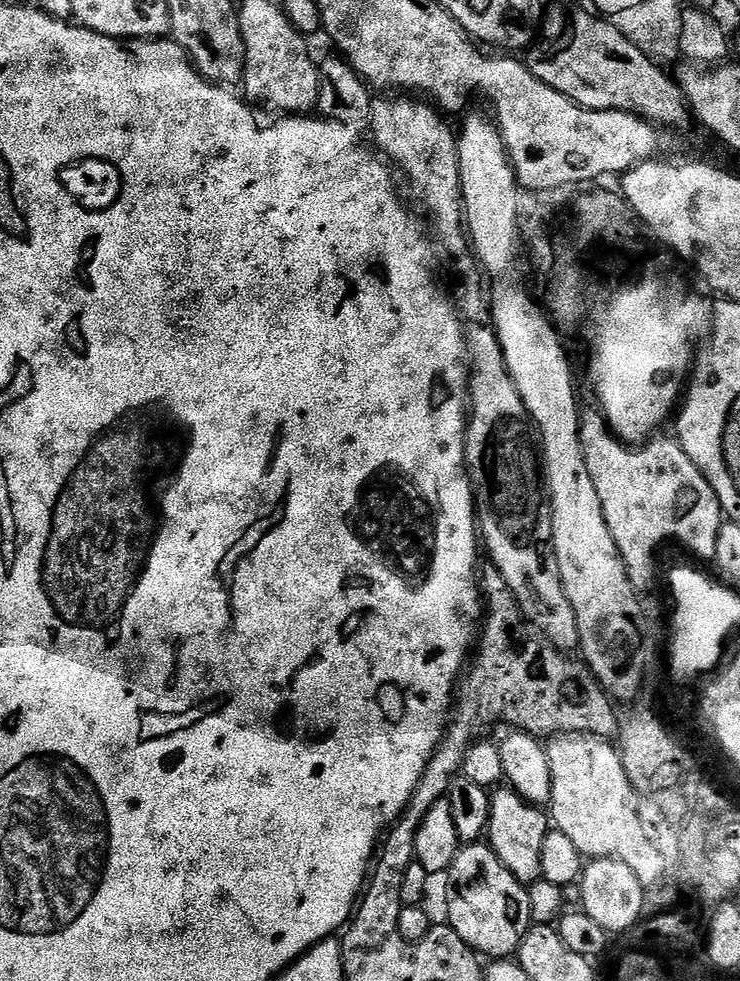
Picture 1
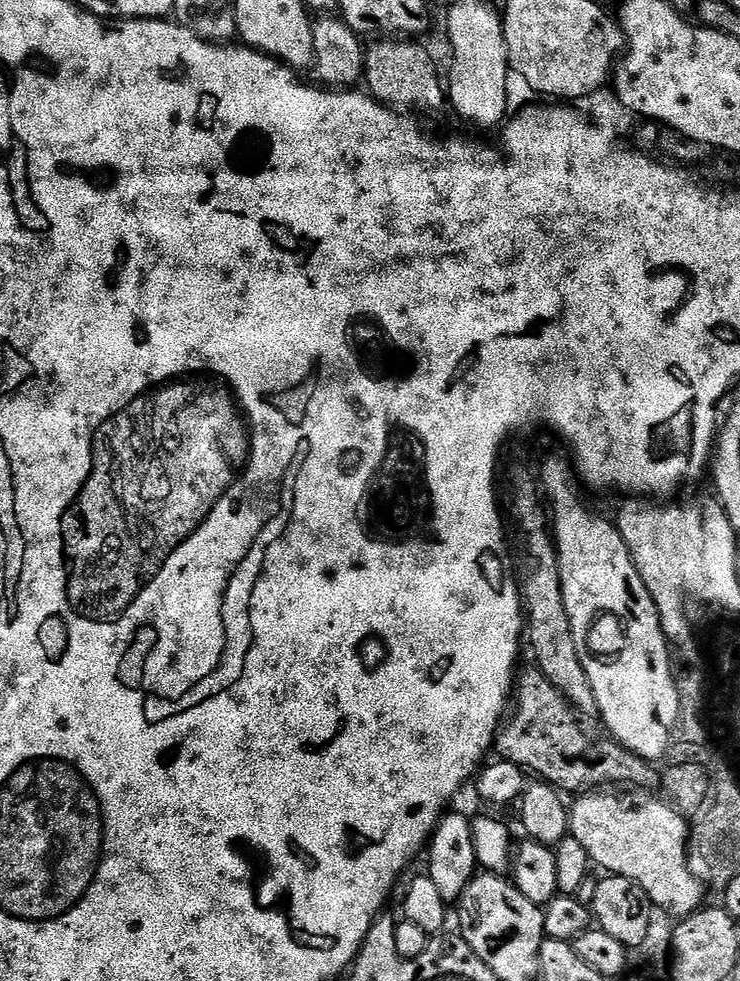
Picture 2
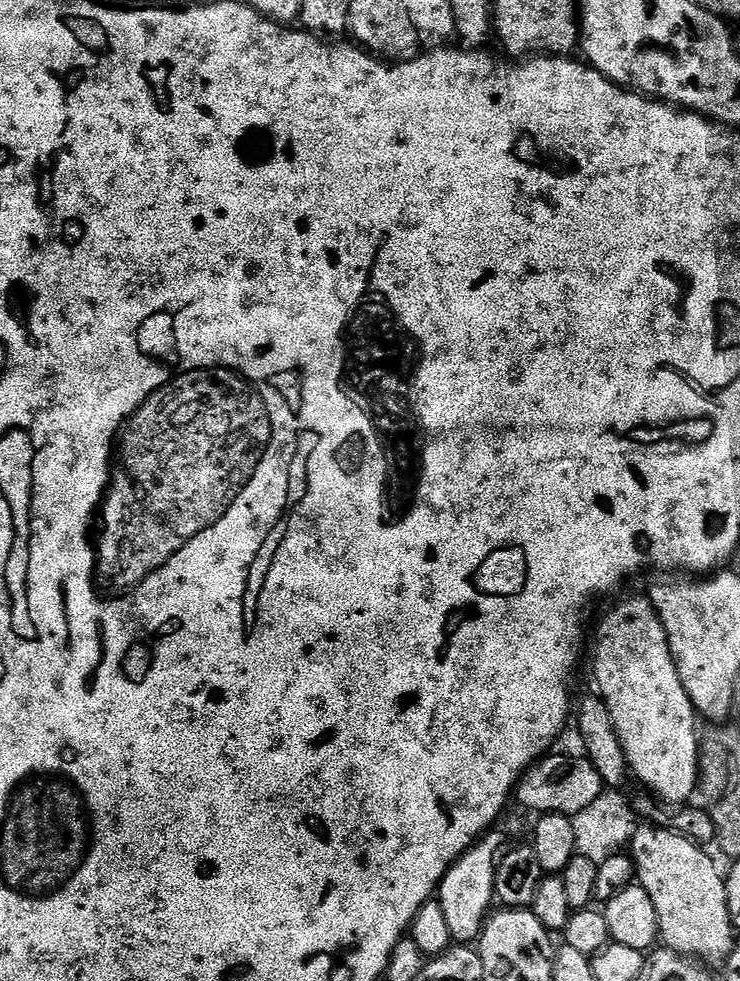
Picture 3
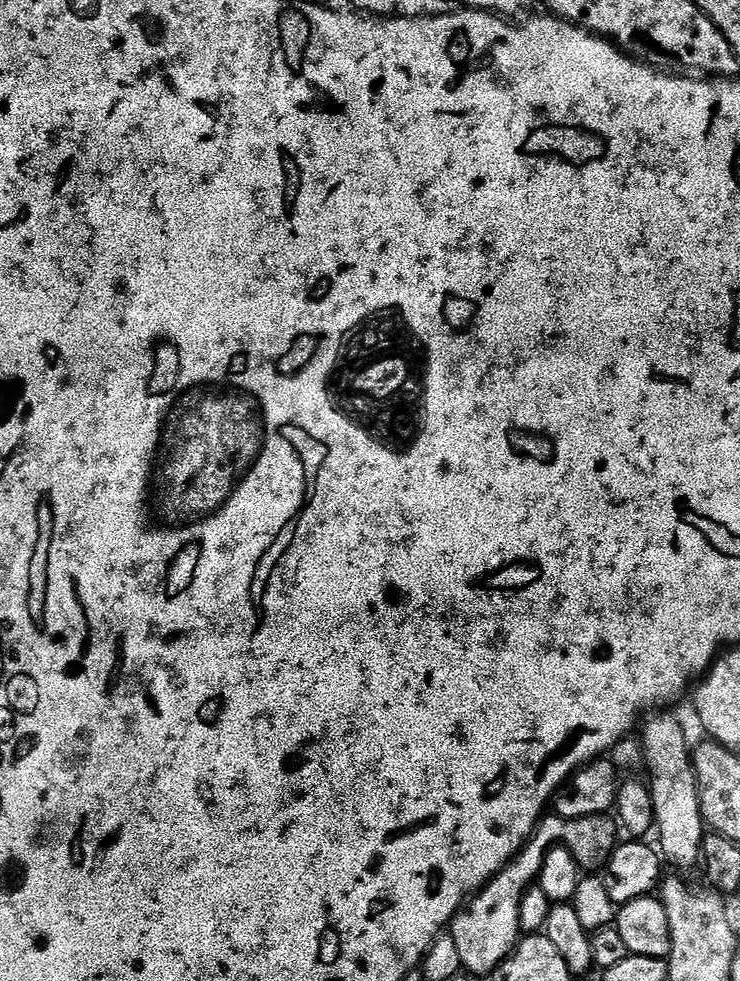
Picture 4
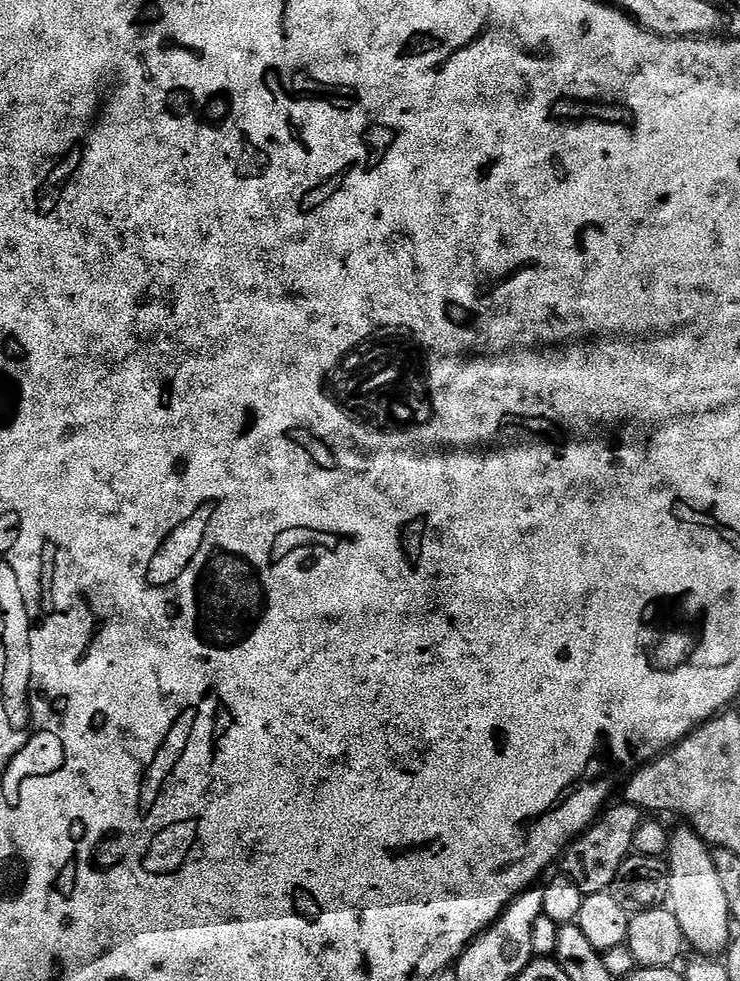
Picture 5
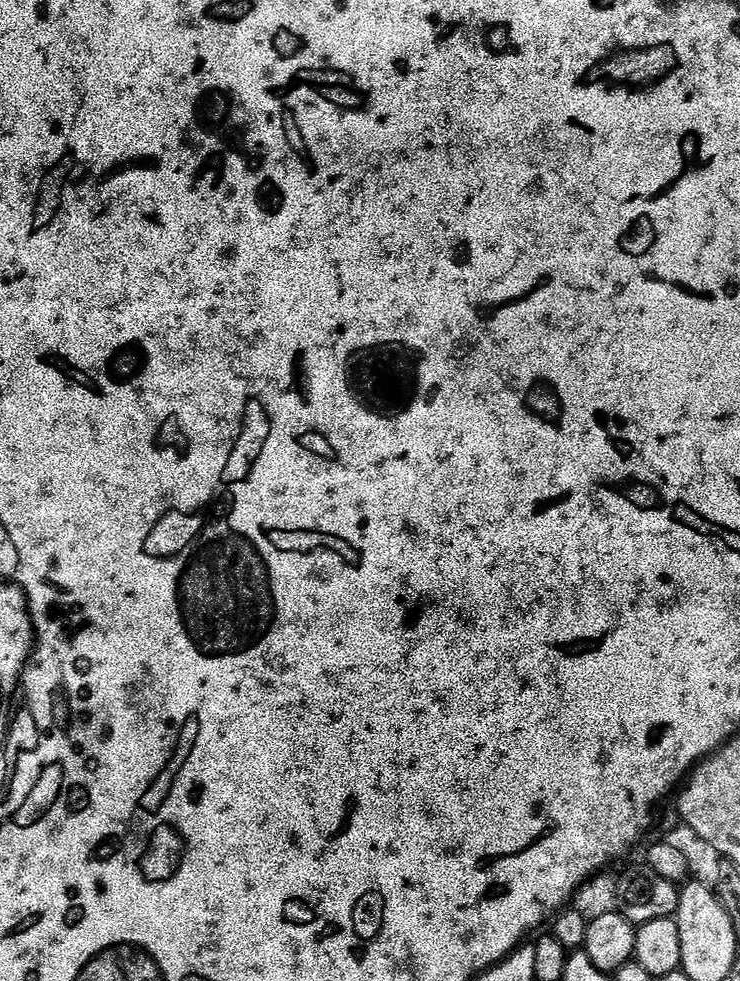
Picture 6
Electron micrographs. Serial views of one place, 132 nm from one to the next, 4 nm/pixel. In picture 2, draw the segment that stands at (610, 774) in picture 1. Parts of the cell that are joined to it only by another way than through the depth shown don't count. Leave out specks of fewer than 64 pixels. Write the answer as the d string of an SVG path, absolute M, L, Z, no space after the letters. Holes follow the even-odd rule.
M596 790L584 794L570 808L571 839L582 842L586 846L589 861L605 873L630 878L647 894L655 907L667 912L673 918L693 916L705 907L704 884L692 873L692 864L688 861L688 836L690 840L690 824L671 803L663 804L659 795L649 794L644 790Z

